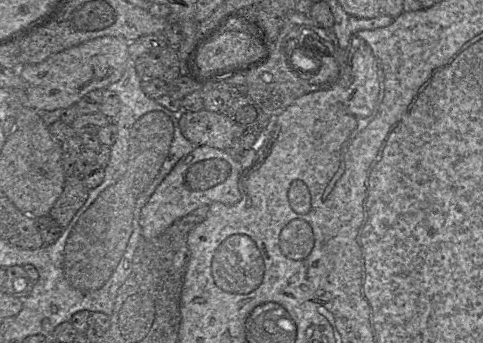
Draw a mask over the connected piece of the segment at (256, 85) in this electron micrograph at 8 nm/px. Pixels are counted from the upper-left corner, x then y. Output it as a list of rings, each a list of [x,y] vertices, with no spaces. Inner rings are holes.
[[[298,11],[292,12],[287,18],[283,28],[277,36],[274,43],[272,43],[272,51],[269,59],[262,65],[251,70],[246,75],[247,94],[252,100],[262,109],[262,111],[271,118],[277,116],[291,105],[299,97],[318,91],[329,85],[315,85],[309,84],[307,81],[301,79],[295,71],[290,67],[285,55],[285,37],[292,30],[294,26],[309,27],[313,33],[317,33],[318,38],[324,40],[327,45],[330,45],[330,40],[334,46],[333,57],[339,66],[339,75],[344,66],[344,51],[339,46],[338,40],[331,30],[324,30],[316,21],[314,21],[309,14],[303,14]]]

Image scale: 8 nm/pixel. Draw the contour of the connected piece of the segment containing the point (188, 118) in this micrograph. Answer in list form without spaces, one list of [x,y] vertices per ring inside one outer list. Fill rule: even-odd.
[[[200,110],[198,112],[181,112],[179,113],[179,127],[183,134],[183,136],[188,139],[193,145],[195,146],[209,146],[218,148],[221,150],[226,149],[228,146],[231,145],[234,138],[240,137],[240,130],[246,130],[238,128],[237,126],[233,125],[226,114],[223,113],[215,113],[208,110]]]

